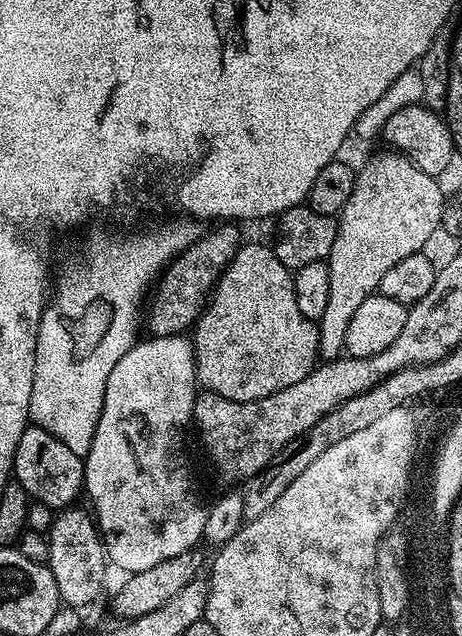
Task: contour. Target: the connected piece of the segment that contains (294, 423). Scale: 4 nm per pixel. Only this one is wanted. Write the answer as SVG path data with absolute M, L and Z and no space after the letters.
M340 357L320 362L314 371L297 381L297 385L289 385L289 389L281 389L252 403L229 401L229 397L204 390L195 401L193 427L199 430L199 439L216 469L227 479L246 481L253 478L283 446L293 441L293 437L321 421L325 413L349 397L370 389L367 379L371 379L371 367L367 367L367 363L346 363Z

